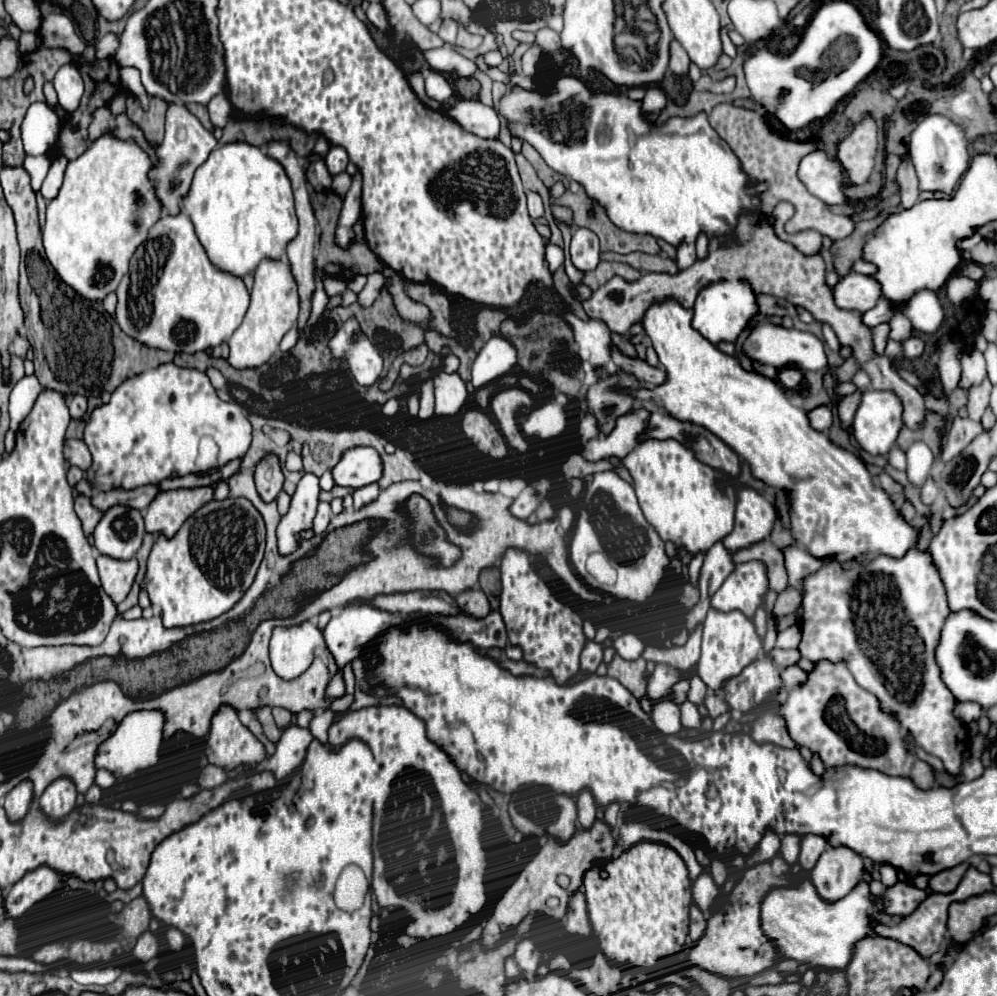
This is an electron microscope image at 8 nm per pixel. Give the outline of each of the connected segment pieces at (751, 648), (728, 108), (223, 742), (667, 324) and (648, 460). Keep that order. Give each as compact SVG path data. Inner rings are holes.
M711 607L707 619L703 621L703 643L701 643L701 659L697 665L697 675L711 691L719 693L723 689L723 683L739 675L751 661L755 661L761 649L763 643L755 633L755 625L747 617L743 617L743 613L739 611L723 613Z
M731 103L717 105L707 119L709 119L711 127L719 133L719 137L725 139L727 145L735 151L735 155L739 157L745 173L753 181L765 181L767 183L769 189L763 195L763 211L765 213L773 213L773 209L779 201L801 203L801 201L807 201L811 197L807 193L805 185L797 179L797 165L799 165L799 159L805 153L809 153L811 149L817 147L815 143L799 143L799 141L783 139L783 137L771 133L755 111L735 107Z
M223 705L213 717L205 753L209 763L223 769L233 769L241 763L255 765L267 757L263 743L241 725L237 711L229 705Z
M671 297L663 299L661 303L653 303L645 311L642 326L659 361L667 369L667 381L653 391L635 391L637 401L643 401L649 407L661 407L679 421L691 421L695 425L707 427L749 463L751 475L755 479L761 479L765 485L785 491L791 501L791 535L797 543L805 545L813 557L835 559L839 563L855 561L863 565L879 555L899 559L911 547L915 547L919 541L919 529L905 521L893 499L873 483L865 463L857 455L831 443L825 433L813 429L809 425L807 411L797 407L775 381L759 373L745 371L735 357L721 353L713 343L701 337L691 327L691 317L693 309L685 309Z
M643 441L621 463L635 479L635 493L645 519L657 529L663 541L687 547L695 555L731 533L737 501L733 479L723 471L695 461L691 451L683 449L679 441Z

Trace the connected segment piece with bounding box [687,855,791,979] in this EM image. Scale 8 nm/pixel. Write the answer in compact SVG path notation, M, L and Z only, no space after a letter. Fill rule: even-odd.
M775 855L771 861L745 869L741 881L733 889L733 903L727 901L711 913L705 935L697 941L697 945L691 947L687 965L697 965L729 979L753 977L767 969L773 969L785 957L777 951L775 943L765 937L761 929L761 917L759 917L761 901L767 895L767 891L789 885L791 885L791 867L779 855Z

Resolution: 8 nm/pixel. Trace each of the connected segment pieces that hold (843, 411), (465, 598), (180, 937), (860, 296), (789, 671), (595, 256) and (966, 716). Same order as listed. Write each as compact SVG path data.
M857 391L857 393L853 393L853 395L847 395L847 397L843 397L843 399L837 403L837 417L839 417L841 429L849 429L849 427L851 427L855 409L859 407L859 397L861 397L861 391Z
M481 589L475 591L467 591L467 593L459 593L459 597L455 597L459 609L471 617L483 619L489 615L489 601L485 597L485 593Z
M167 927L165 939L167 939L169 949L173 949L173 951L181 951L186 945L185 936L179 929L175 929L175 927Z
M851 273L835 287L833 297L837 307L865 313L877 305L881 297L881 283L869 275Z
M793 665L793 667L783 669L781 677L783 677L783 683L785 683L787 689L795 689L795 687L799 687L799 685L803 685L807 681L807 671Z
M575 227L569 245L571 261L581 271L591 271L599 263L599 239L591 229Z
M957 701L955 703L955 709L953 709L953 715L961 721L961 723L971 723L971 721L977 721L981 717L981 707L975 705L975 703L963 703L963 701Z

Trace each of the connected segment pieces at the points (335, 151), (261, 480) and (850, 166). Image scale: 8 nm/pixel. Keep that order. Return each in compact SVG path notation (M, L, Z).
M331 147L327 157L325 157L325 165L329 169L331 175L337 175L337 173L343 173L345 167L347 167L349 159L347 159L347 153L343 147Z
M267 457L257 465L255 485L257 485L259 497L265 503L271 503L277 499L279 491L283 489L283 473L281 473L279 461L275 461L275 457Z
M863 117L859 125L855 125L853 133L839 143L837 159L841 161L849 181L853 185L863 185L873 171L873 161L877 153L877 125L873 119Z

